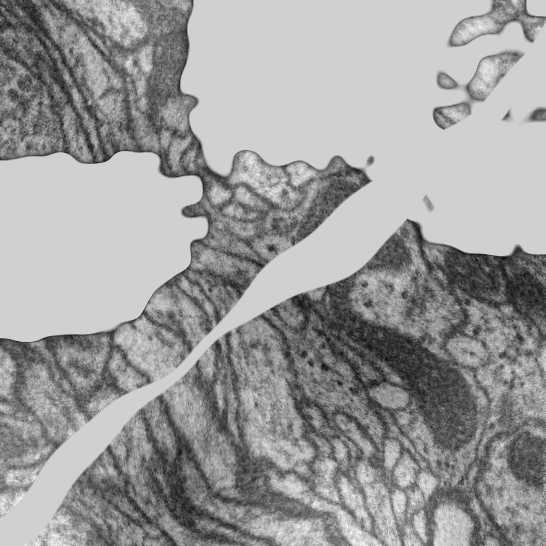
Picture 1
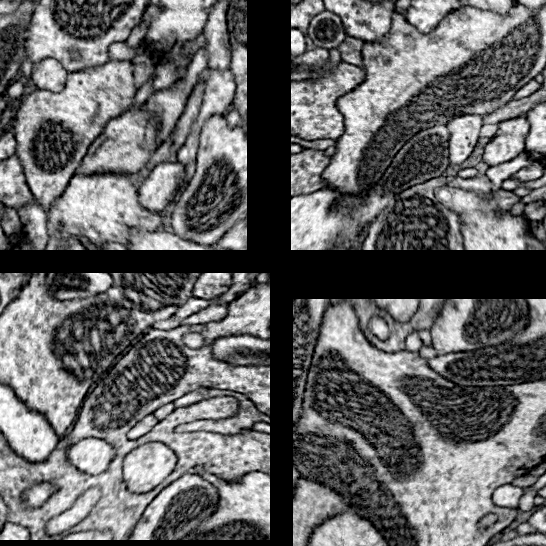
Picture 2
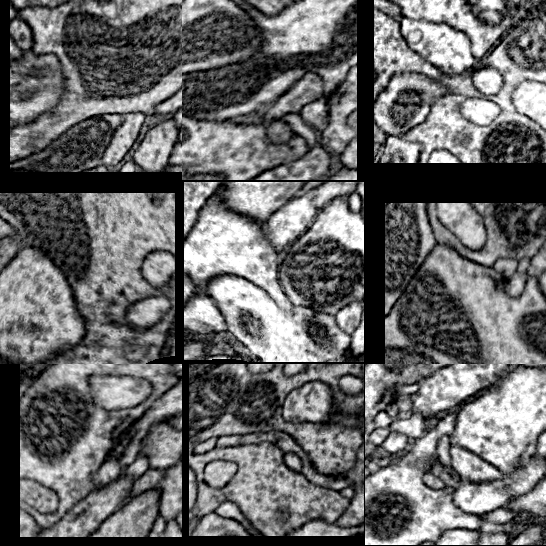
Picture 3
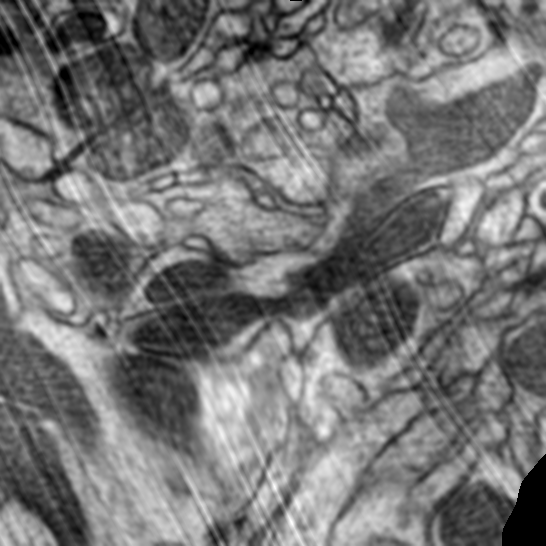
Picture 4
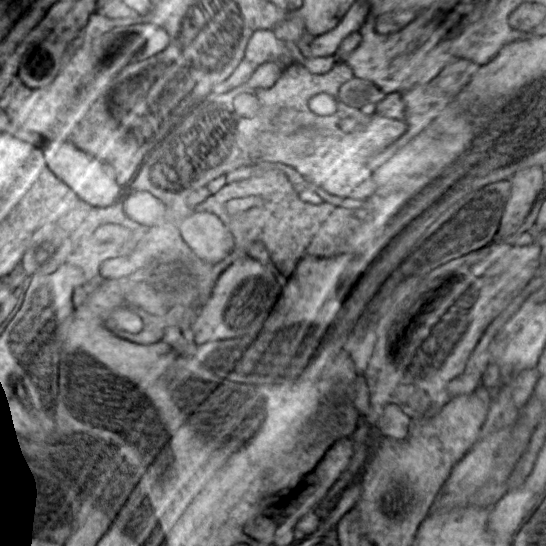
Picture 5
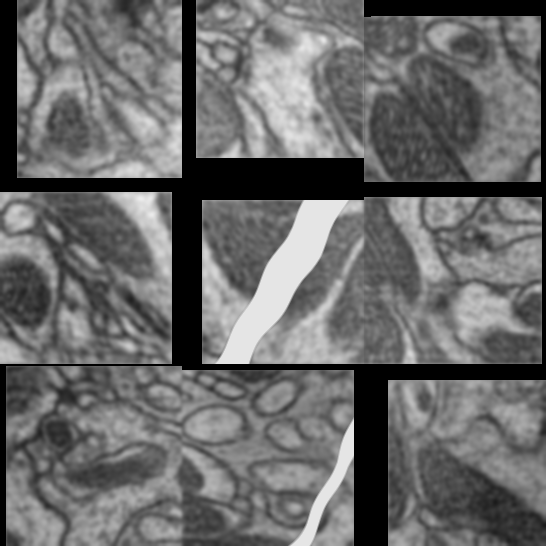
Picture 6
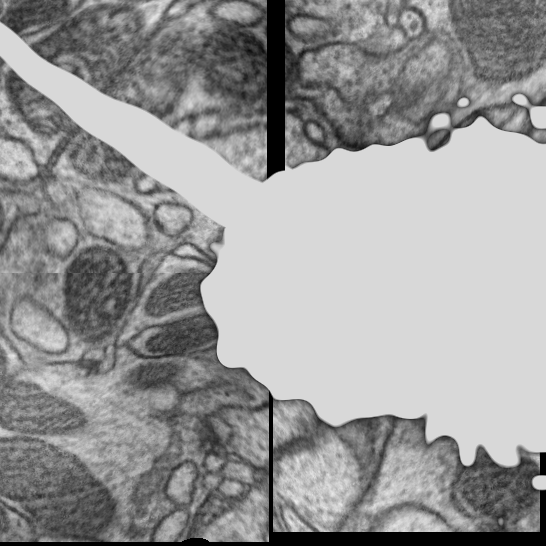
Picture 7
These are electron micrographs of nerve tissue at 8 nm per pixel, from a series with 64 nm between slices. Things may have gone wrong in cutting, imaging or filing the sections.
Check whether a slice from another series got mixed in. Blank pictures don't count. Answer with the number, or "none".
1

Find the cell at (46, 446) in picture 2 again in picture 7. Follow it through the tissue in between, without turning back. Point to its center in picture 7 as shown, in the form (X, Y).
(13, 159)

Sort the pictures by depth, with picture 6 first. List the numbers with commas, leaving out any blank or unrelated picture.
6, 2, 5, 4, 3, 7

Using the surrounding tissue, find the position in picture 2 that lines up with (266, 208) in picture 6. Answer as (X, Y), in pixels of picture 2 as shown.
(463, 393)

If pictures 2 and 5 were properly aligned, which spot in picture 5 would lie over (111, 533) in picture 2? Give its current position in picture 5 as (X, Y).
(176, 293)

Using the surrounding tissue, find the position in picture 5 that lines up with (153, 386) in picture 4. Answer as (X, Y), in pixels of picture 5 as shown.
(224, 406)

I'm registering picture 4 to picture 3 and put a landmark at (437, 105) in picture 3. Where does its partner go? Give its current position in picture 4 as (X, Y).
(16, 210)

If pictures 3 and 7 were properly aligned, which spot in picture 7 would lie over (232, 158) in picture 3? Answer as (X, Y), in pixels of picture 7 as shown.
(235, 381)

